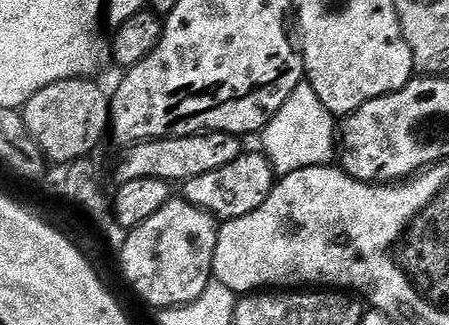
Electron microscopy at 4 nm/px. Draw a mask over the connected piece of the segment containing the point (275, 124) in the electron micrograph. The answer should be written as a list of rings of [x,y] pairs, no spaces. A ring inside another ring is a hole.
[[[302,83],[289,94],[285,106],[269,121],[261,133],[261,151],[276,173],[286,174],[318,168],[332,163],[337,152],[337,117],[317,96],[317,90],[309,83]]]

